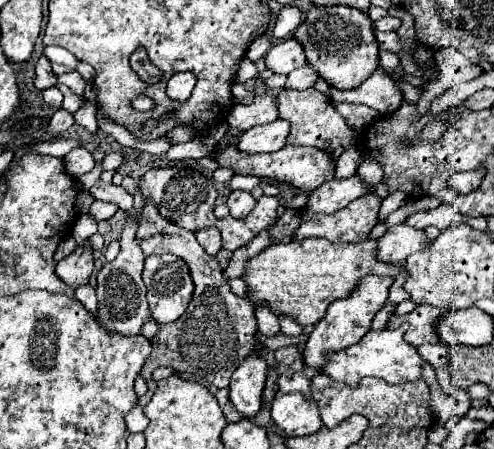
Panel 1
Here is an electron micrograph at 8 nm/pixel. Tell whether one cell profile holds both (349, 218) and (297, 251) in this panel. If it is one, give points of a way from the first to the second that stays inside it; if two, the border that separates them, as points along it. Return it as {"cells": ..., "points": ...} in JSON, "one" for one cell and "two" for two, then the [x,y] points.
{"cells":"two","points":[[292,240],[301,241],[305,240],[305,238],[315,237],[328,240],[332,243],[357,243],[369,238]]}

